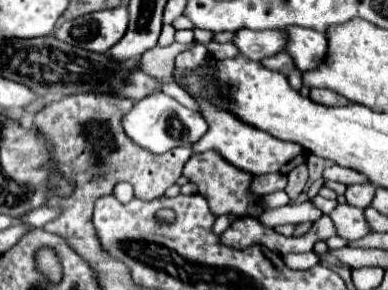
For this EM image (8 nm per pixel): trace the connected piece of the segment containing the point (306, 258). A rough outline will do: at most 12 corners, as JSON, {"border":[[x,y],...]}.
{"border":[[313,251],[289,253],[285,259],[291,269],[311,269],[319,263]]}

